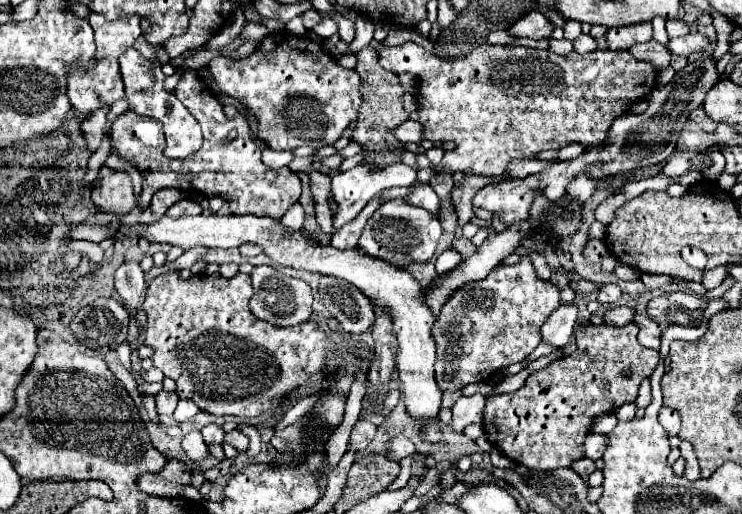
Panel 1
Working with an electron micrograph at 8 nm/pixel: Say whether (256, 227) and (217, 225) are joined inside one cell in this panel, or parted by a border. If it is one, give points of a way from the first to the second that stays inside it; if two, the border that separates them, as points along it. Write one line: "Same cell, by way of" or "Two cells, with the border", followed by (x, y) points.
Same cell, by way of (237, 228)

